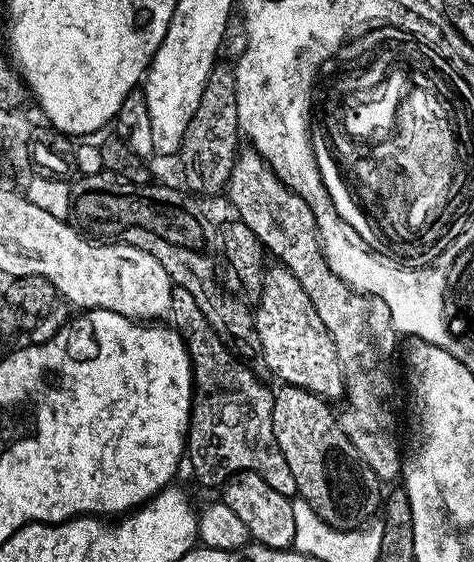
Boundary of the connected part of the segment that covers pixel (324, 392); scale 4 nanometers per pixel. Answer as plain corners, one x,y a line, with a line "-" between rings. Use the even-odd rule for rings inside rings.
274,264
263,273
260,280
262,292
260,302
254,310
255,328
258,330
260,353
263,364
278,377
281,383
296,385
306,389
316,396
321,396
329,402
345,397
344,375
342,374
341,362
338,358
337,347
334,344
330,332
322,323
314,302
307,297
306,290
302,289
301,283
294,278
293,274
285,265

